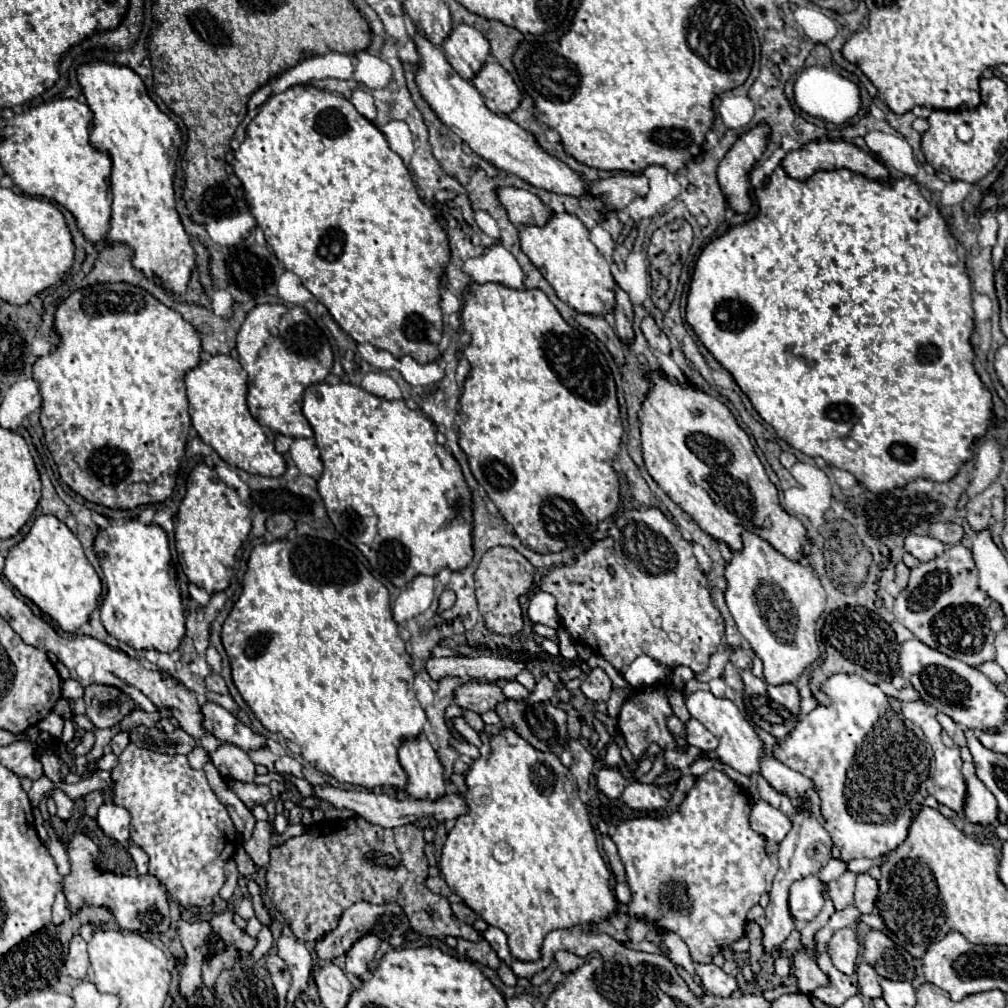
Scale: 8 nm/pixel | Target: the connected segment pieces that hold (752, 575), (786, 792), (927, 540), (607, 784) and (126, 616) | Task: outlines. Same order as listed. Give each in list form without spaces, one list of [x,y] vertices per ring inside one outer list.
[[[745,530],[741,534],[743,548],[737,552],[731,552],[731,560],[725,566],[725,580],[727,580],[727,590],[725,590],[725,602],[735,618],[735,624],[743,638],[751,644],[753,652],[761,658],[763,662],[763,678],[777,686],[785,682],[795,682],[797,676],[819,658],[819,648],[815,640],[815,620],[821,616],[825,608],[825,590],[813,572],[811,566],[789,560],[783,554],[779,554],[767,540],[761,536]]]
[[[763,756],[759,762],[761,776],[783,796],[791,798],[791,802],[797,802],[801,794],[805,794],[809,788],[813,788],[813,782],[799,772],[783,766],[771,756]]]
[[[909,534],[905,538],[905,550],[913,554],[919,562],[927,562],[927,560],[935,560],[937,556],[941,556],[945,548],[943,548],[943,542],[939,542],[933,536]]]
[[[603,768],[599,774],[597,774],[597,786],[599,790],[607,796],[607,798],[619,798],[623,788],[625,788],[627,780],[621,776],[619,770],[613,770],[613,768]]]
[[[139,520],[107,526],[97,532],[93,552],[107,584],[107,596],[101,604],[101,622],[105,630],[137,650],[175,650],[185,634],[185,608],[169,566],[171,552],[165,530],[157,524],[141,524]]]

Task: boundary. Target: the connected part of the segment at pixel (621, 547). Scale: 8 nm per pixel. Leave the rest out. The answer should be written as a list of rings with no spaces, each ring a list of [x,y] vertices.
[[[655,506],[623,510],[613,520],[607,538],[593,542],[571,566],[555,566],[543,574],[541,590],[557,598],[557,614],[571,638],[587,644],[619,672],[625,672],[637,656],[647,654],[669,668],[689,666],[695,674],[701,674],[725,632],[723,618],[711,600],[709,582],[693,556],[691,544]]]

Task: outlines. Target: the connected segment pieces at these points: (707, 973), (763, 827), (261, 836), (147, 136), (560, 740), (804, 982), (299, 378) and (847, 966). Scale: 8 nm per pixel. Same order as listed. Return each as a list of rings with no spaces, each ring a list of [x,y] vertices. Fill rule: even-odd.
[[[695,962],[695,972],[701,978],[701,986],[703,986],[705,994],[711,994],[711,996],[731,996],[737,990],[735,976],[725,974],[715,964]]]
[[[757,800],[751,806],[749,824],[765,840],[771,840],[771,842],[777,842],[777,844],[787,836],[787,832],[791,828],[789,818],[781,810],[773,808],[771,804],[767,804],[763,800]]]
[[[257,822],[255,830],[251,834],[251,838],[247,842],[243,842],[245,852],[253,858],[253,862],[261,868],[266,868],[270,860],[270,838],[271,826],[269,822]]]
[[[87,62],[77,68],[77,82],[83,90],[83,96],[93,112],[93,130],[91,130],[91,146],[95,150],[105,150],[111,156],[111,192],[113,192],[113,210],[111,210],[111,230],[109,238],[115,242],[125,242],[135,248],[133,266],[141,270],[149,280],[161,280],[159,284],[183,294],[195,268],[195,252],[189,242],[187,232],[179,220],[175,210],[175,192],[173,192],[173,174],[175,160],[179,156],[181,134],[177,124],[163,114],[157,104],[149,98],[147,88],[141,76],[129,66],[109,64],[109,62]]]
[[[503,700],[497,704],[495,712],[507,728],[513,728],[531,746],[543,752],[561,754],[567,744],[567,720],[549,722],[549,714],[543,710],[541,702],[531,704],[527,700]]]
[[[795,952],[793,956],[793,972],[797,976],[797,986],[801,992],[811,994],[817,986],[825,984],[827,976],[813,964],[807,952]]]
[[[257,304],[245,318],[239,334],[237,334],[237,352],[239,362],[245,368],[249,380],[247,380],[247,408],[251,416],[275,430],[277,434],[291,436],[291,438],[311,438],[313,430],[307,422],[307,418],[301,412],[303,392],[309,384],[323,382],[325,376],[331,372],[333,366],[333,352],[329,346],[329,340],[319,330],[319,326],[311,320],[305,308],[301,306],[283,306],[283,304]]]
[[[851,928],[837,930],[833,938],[827,942],[827,952],[831,962],[835,964],[837,970],[841,970],[847,976],[853,976],[855,966],[857,966],[857,950],[859,944],[855,940],[855,932]]]

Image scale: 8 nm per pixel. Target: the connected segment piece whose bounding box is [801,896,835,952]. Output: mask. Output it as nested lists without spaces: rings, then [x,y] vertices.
[[[825,896],[825,906],[823,906],[821,914],[819,914],[817,918],[813,918],[811,922],[807,922],[807,924],[801,928],[801,944],[803,944],[803,948],[805,948],[807,952],[813,952],[813,946],[815,946],[813,936],[815,936],[815,932],[817,932],[819,928],[823,928],[823,926],[827,924],[827,920],[829,920],[829,916],[831,916],[833,912],[835,912],[833,902],[831,902],[829,896]]]

